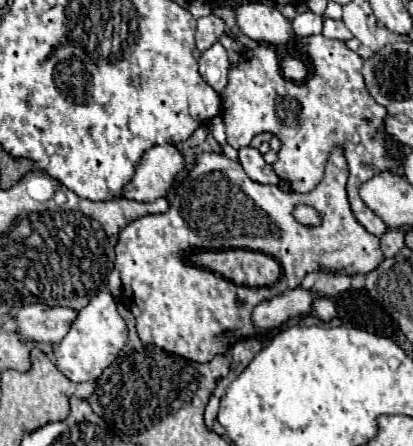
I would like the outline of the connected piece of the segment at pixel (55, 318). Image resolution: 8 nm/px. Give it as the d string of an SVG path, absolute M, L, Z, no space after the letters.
M26 305L16 313L18 333L22 339L58 343L68 333L78 311L70 307L46 307L46 305Z

